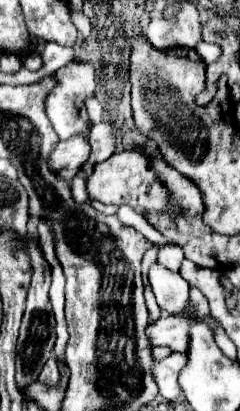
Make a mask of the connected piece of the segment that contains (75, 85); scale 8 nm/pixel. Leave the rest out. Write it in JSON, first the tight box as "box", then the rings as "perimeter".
{"box":[48,61,96,139],"perimeter":[[[74,61],[66,67],[60,67],[56,73],[56,89],[48,95],[48,119],[52,121],[56,133],[60,139],[70,139],[74,135],[82,135],[84,139],[90,137],[90,121],[86,115],[82,115],[82,103],[84,99],[92,97],[96,91],[96,73],[94,65],[88,61]]]}

